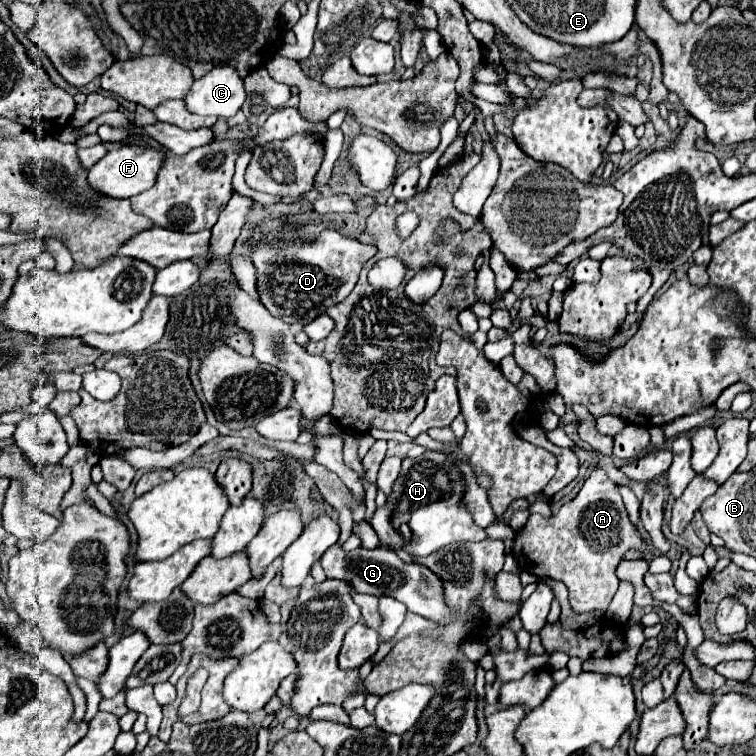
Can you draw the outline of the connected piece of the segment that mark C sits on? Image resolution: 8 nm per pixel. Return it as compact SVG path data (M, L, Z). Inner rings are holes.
M217 66L207 76L193 82L185 96L185 106L191 114L231 118L243 106L245 98L243 80L237 78L233 66Z

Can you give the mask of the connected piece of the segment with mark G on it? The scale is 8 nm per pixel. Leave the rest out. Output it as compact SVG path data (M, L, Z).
M333 544L323 554L321 566L323 566L327 578L347 582L361 594L373 594L373 596L385 594L385 596L391 596L391 598L403 602L407 606L407 610L421 614L427 620L451 622L453 612L449 610L449 606L445 606L441 580L433 572L423 568L421 564L403 562L391 550L363 550L363 548L359 548L353 552L345 552L339 544Z

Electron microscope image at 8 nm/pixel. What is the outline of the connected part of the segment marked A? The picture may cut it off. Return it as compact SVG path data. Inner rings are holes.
M601 468L591 472L579 494L563 504L555 516L545 518L541 514L531 514L513 540L517 566L537 578L551 576L563 582L569 590L569 604L579 614L607 610L619 586L615 568L629 548L643 550L645 544L629 522L617 484L611 482Z

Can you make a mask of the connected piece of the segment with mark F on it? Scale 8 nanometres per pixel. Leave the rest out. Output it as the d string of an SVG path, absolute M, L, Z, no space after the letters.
M137 144L119 146L115 150L107 152L107 156L103 156L93 168L87 170L89 186L97 194L107 196L107 198L131 198L153 186L153 182L157 178L157 170L161 168L163 160L165 160L165 154L151 146L137 146Z

